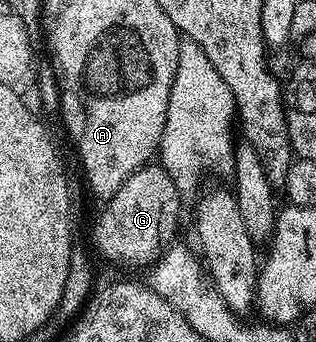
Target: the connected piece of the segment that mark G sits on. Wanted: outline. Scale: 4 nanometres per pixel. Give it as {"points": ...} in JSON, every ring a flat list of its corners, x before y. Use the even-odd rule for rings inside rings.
{"points":[[150,164,144,166,135,176,131,176,115,192,113,198,104,203,105,211,97,218,97,223,93,226,93,242,97,245,97,250,109,262,114,262,117,266,142,266,148,268,174,245,177,234,177,221,181,218,181,205,183,199,181,193,175,188,169,173,160,164]]}

